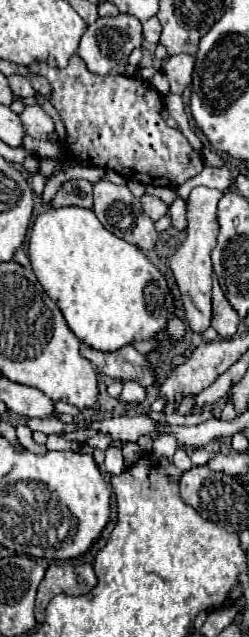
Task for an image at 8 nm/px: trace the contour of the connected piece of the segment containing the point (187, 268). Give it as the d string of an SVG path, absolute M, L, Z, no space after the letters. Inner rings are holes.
M193 187L187 199L187 239L177 249L177 253L171 257L169 267L175 275L177 287L181 291L181 301L185 307L185 319L189 321L189 327L197 333L203 333L211 325L211 249L217 243L217 203L223 197L223 191L209 189L209 187Z

